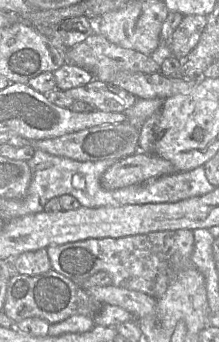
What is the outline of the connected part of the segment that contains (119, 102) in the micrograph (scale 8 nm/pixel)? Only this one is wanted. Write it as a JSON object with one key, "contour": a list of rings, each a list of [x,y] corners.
{"contour":[[[92,79],[89,83],[66,90],[75,101],[84,101],[96,110],[104,112],[125,112],[132,107],[137,97],[130,92],[109,83]]]}

